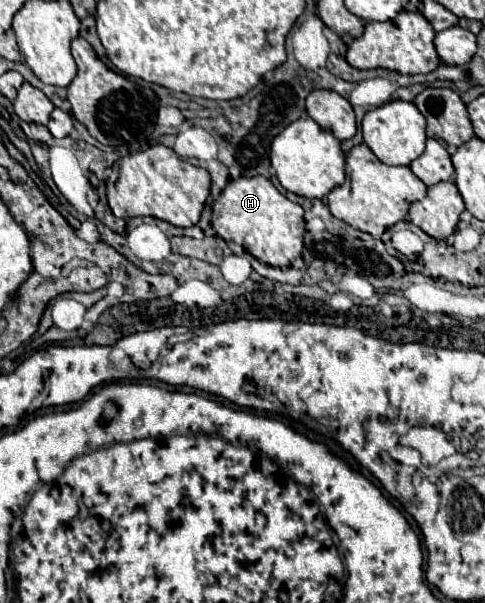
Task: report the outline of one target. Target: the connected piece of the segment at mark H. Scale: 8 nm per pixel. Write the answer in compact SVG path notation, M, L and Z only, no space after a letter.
M266 177L232 179L220 197L212 203L212 227L224 241L242 245L252 257L272 267L286 267L302 253L304 211L298 203L286 199Z

